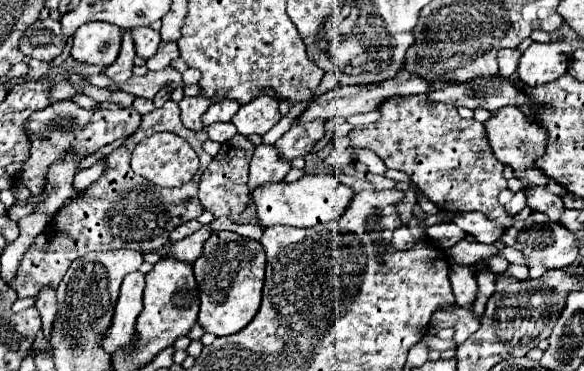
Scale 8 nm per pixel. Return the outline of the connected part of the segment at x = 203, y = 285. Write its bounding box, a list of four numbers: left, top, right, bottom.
[193,232,265,336]

